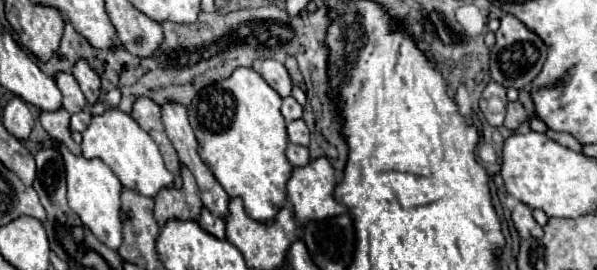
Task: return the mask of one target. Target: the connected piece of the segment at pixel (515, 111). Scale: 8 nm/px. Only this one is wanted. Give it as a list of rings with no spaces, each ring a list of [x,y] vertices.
[[[520,101],[508,103],[508,113],[506,113],[506,121],[504,121],[504,127],[506,127],[506,129],[518,131],[518,129],[522,129],[524,125],[528,125],[528,121],[530,121],[530,115],[528,115],[526,107],[524,107]]]

